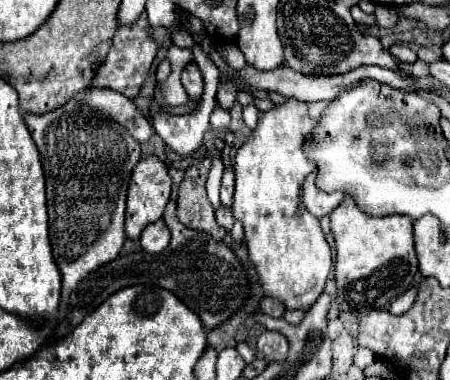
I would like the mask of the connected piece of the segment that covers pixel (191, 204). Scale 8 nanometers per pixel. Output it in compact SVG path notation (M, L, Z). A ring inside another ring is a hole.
M198 159L186 169L186 177L178 191L178 219L190 227L204 231L216 241L226 237L226 229L214 219L214 207L206 197L206 177L210 171L210 159Z

